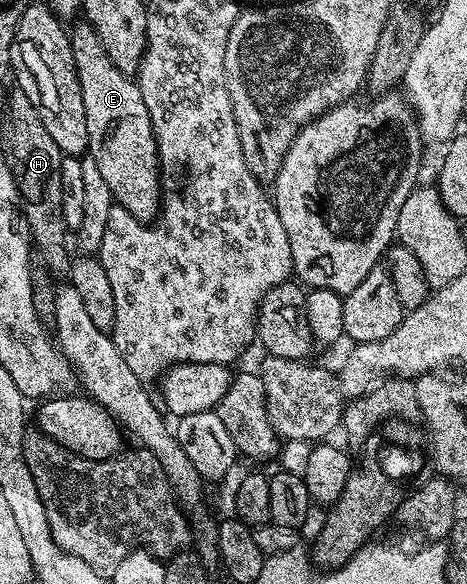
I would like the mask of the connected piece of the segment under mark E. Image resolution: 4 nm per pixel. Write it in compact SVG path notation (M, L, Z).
M80 21L70 28L71 48L73 49L73 65L77 69L77 81L81 85L81 102L85 104L85 129L87 130L87 151L89 158L97 165L105 185L109 185L112 200L125 208L133 217L142 223L151 223L161 210L161 188L159 185L159 150L155 144L155 130L151 125L149 109L145 109L145 97L141 97L138 82L132 76L121 73L113 61L109 61L109 53L105 53L105 45L101 45L101 37L91 28L90 23Z

